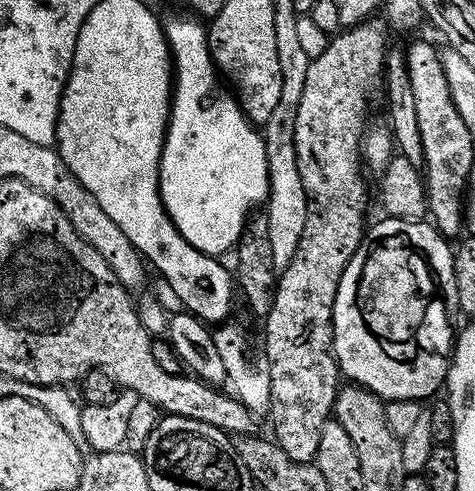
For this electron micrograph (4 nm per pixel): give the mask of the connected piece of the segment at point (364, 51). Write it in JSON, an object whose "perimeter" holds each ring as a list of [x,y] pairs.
{"perimeter":[[[369,18],[360,21],[359,24],[353,24],[345,27],[343,30],[335,33],[329,39],[326,50],[322,50],[322,54],[318,54],[318,58],[308,61],[306,66],[306,83],[302,90],[302,99],[298,102],[298,118],[294,118],[294,142],[296,143],[296,153],[298,154],[298,174],[302,174],[302,186],[306,186],[306,194],[308,195],[308,217],[306,218],[306,228],[302,230],[302,240],[298,242],[298,250],[294,254],[294,258],[290,258],[290,262],[279,273],[276,282],[276,293],[274,294],[274,306],[270,306],[268,315],[263,317],[264,324],[264,345],[262,351],[268,356],[270,362],[270,421],[272,420],[272,432],[275,443],[279,444],[282,450],[286,450],[286,454],[290,454],[290,458],[294,458],[294,462],[313,463],[318,454],[318,442],[322,439],[322,426],[326,426],[326,422],[332,416],[332,407],[336,401],[338,391],[338,365],[336,363],[336,353],[332,351],[332,311],[334,310],[334,302],[338,294],[338,286],[342,274],[346,270],[346,266],[350,262],[350,258],[358,250],[361,240],[364,239],[366,231],[366,223],[364,224],[364,215],[368,212],[368,188],[364,185],[364,176],[366,177],[365,169],[362,167],[362,137],[366,131],[366,119],[364,115],[368,112],[368,99],[372,95],[377,95],[378,89],[382,84],[384,75],[384,58],[386,49],[389,47],[390,41],[389,29],[383,19]]]}

